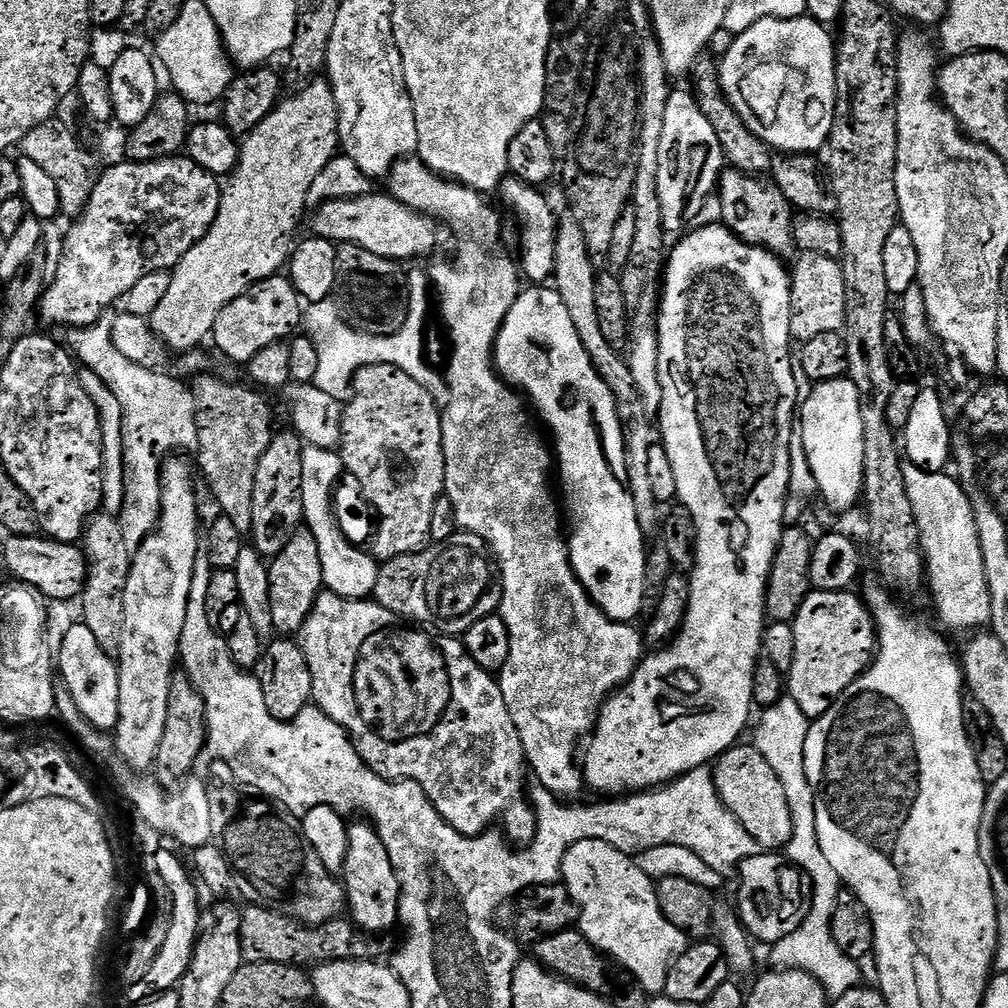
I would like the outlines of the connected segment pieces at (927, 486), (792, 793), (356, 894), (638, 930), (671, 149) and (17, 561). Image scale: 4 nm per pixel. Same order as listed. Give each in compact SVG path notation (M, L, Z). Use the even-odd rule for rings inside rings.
M907 460L902 462L902 472L920 530L928 590L932 592L941 622L952 630L969 632L987 627L991 618L991 596L971 497L965 493L965 487L947 473L930 473Z
M791 698L779 700L774 706L763 709L759 715L760 725L756 728L754 747L760 751L762 758L766 758L766 762L770 762L770 770L778 774L778 782L782 782L782 791L786 794L786 802L790 805L790 814L794 822L786 856L808 877L808 882L812 886L812 908L804 917L802 926L798 926L798 930L788 932L786 938L771 945L771 967L776 970L808 972L824 987L829 997L835 998L846 994L861 983L861 965L842 954L842 950L838 950L838 942L834 942L832 933L832 915L836 909L836 901L840 898L842 881L834 866L830 866L826 854L822 854L822 846L818 842L816 795L806 778L804 761L804 747L810 721L806 714L802 714L802 710L798 710L798 702Z
M367 822L352 824L348 829L348 849L342 873L346 908L350 919L365 934L388 932L397 927L400 918L400 887L390 866L390 856L382 846L376 829Z
M583 840L568 848L560 867L562 883L578 909L578 931L597 951L611 958L648 994L663 993L672 963L690 947L690 937L674 926L658 906L654 881L642 872L637 861L622 850L614 850L610 842Z
M673 91L666 102L666 122L662 126L662 142L658 146L658 202L662 204L662 222L665 233L683 233L688 223L704 208L708 199L717 191L720 174L725 171L724 151L714 134L714 126L706 122L706 114L696 107L696 98L691 91Z
M43 535L7 537L4 544L4 568L13 576L13 581L35 590L41 597L49 596L52 600L72 600L81 595L88 576L88 559L83 547L76 544L60 544L56 540L49 540Z

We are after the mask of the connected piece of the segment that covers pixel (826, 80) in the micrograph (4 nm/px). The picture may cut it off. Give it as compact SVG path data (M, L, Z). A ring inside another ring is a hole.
M805 14L794 18L793 20L779 20L778 18L766 18L762 22L754 22L750 30L739 33L735 37L730 50L719 61L718 71L720 73L720 89L724 91L724 99L732 105L732 111L740 117L741 124L748 129L752 135L758 137L762 143L768 145L769 149L775 150L780 154L816 154L827 145L828 136L834 126L836 117L836 46L837 41L834 39L825 25L819 24L811 16Z

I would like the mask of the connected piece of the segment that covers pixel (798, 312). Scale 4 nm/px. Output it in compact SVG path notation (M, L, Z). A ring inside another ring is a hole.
M800 254L795 260L796 265L791 265L790 268L790 330L793 341L803 342L810 338L818 338L818 334L840 332L846 318L846 282L841 261L822 258L822 254Z

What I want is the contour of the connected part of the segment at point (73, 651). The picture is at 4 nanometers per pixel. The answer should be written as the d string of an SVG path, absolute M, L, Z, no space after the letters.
M82 622L76 625L64 636L64 641L58 648L58 672L64 675L62 684L68 688L85 719L96 729L112 730L118 722L118 682L120 669L113 657L103 652L97 639Z

